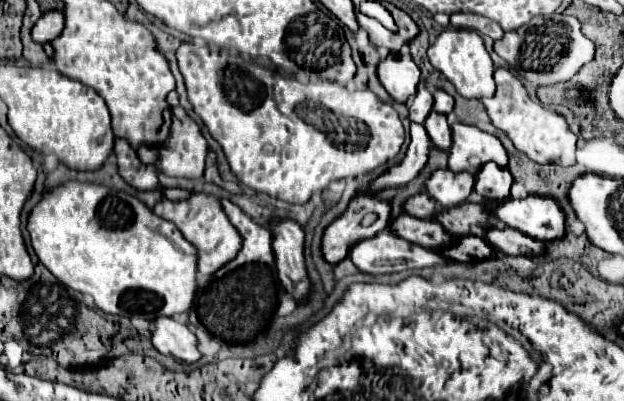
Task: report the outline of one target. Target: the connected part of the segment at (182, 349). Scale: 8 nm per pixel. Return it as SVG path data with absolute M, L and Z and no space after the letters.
M156 317L152 325L152 345L160 353L184 363L194 363L200 359L196 335L184 323L174 321L172 317Z

